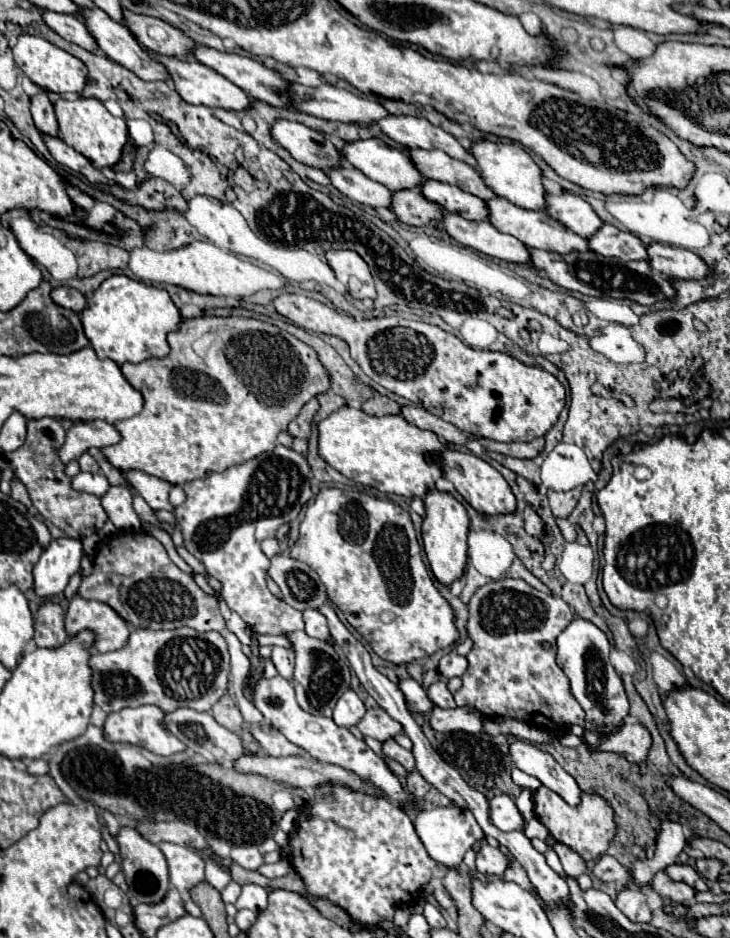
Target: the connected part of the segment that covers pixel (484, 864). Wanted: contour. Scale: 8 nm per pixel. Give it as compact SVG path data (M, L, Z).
M483 842L481 848L477 850L477 870L481 874L501 876L503 870L507 870L507 856L499 848L493 848Z

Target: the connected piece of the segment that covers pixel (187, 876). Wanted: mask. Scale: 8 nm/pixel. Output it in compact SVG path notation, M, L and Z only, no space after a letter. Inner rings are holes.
M161 842L159 848L169 864L169 880L179 892L187 894L191 888L205 882L205 862L195 850L171 842Z

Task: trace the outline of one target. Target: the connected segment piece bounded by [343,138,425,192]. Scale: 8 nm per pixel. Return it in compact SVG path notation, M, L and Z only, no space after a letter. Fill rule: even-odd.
M359 140L359 142L349 142L347 148L343 150L343 156L347 162L351 162L355 168L359 168L367 178L381 182L383 186L387 186L391 192L395 190L411 190L411 188L419 188L423 186L425 178L423 174L419 174L419 168L415 166L415 162L411 162L411 156L405 150L399 148L391 148L387 146L383 140Z

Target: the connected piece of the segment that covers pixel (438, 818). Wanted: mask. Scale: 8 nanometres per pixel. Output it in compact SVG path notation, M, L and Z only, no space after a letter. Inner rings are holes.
M451 804L447 808L427 806L425 810L421 810L419 814L413 816L413 824L415 824L415 830L417 830L427 854L433 860L437 860L439 864L445 864L445 866L461 864L465 852L485 840L483 830L479 828L473 812L467 810L467 808L459 808L455 804Z

